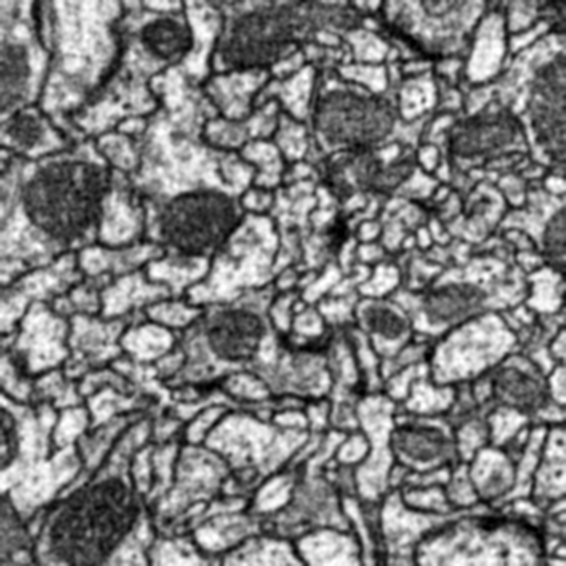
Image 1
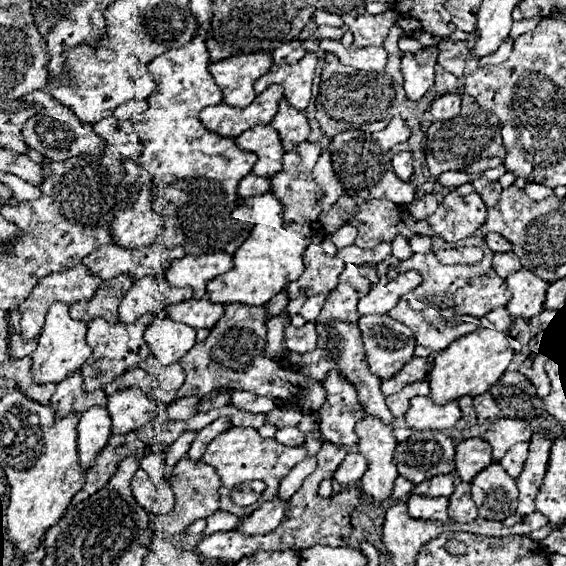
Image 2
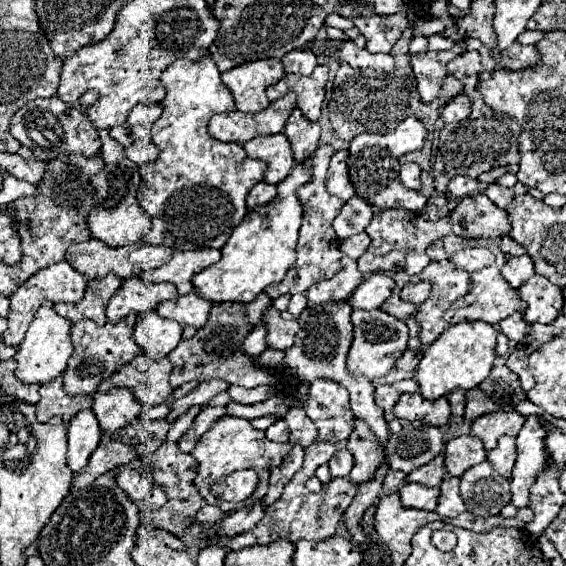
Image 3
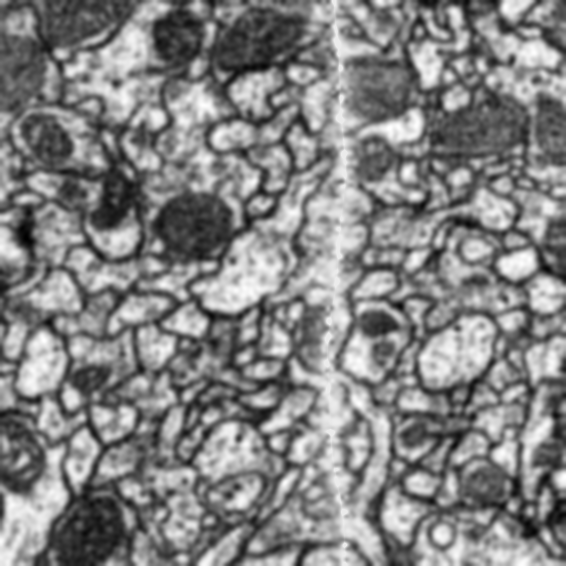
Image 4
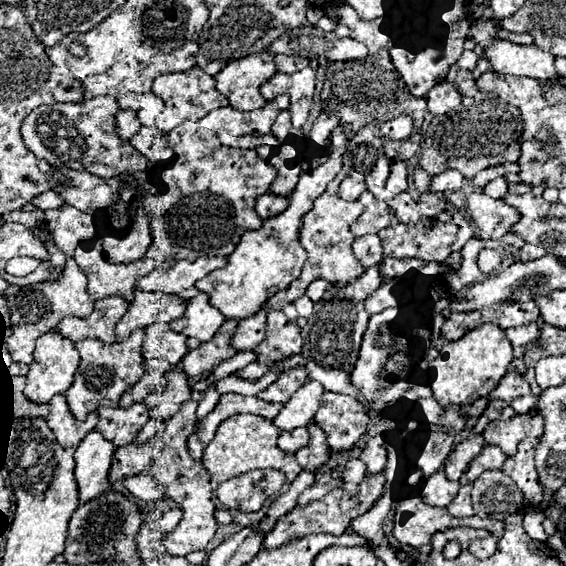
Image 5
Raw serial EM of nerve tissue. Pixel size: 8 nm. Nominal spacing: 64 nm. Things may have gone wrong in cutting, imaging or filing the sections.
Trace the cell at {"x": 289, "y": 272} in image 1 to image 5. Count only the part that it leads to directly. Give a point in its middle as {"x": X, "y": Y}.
{"x": 251, "y": 331}

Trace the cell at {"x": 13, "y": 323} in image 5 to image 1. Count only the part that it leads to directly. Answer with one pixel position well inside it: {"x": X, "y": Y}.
{"x": 58, "y": 279}

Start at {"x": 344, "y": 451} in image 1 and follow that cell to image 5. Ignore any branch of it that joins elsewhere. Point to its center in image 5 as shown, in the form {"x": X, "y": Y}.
{"x": 354, "y": 471}

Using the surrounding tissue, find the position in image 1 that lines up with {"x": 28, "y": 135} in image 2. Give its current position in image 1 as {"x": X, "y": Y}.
{"x": 4, "y": 139}

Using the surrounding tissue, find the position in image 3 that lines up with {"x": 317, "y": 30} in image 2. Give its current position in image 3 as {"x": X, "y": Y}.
{"x": 329, "y": 36}

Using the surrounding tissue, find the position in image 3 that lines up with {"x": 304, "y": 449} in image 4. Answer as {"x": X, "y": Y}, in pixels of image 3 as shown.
{"x": 303, "y": 441}

